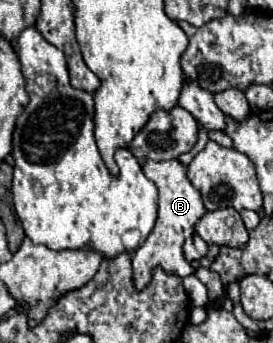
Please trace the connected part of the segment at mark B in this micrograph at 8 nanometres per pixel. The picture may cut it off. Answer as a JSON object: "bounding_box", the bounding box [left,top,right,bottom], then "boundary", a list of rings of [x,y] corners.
{"bounding_box":[132,160,206,290],"boundary":[[[166,160],[166,162],[144,162],[142,166],[148,180],[152,180],[158,188],[158,218],[156,224],[146,238],[142,246],[136,248],[132,256],[132,268],[134,268],[134,284],[138,290],[142,290],[150,282],[150,272],[154,266],[162,266],[168,274],[178,274],[180,278],[193,275],[195,270],[182,254],[182,244],[186,236],[194,234],[194,224],[206,214],[202,196],[192,186],[192,182],[186,176],[186,166],[180,160]]]}

